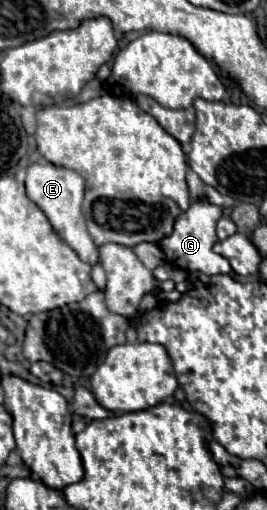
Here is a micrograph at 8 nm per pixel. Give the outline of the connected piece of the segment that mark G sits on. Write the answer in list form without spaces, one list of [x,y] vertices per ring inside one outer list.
[[[191,199],[189,209],[183,211],[175,219],[173,231],[167,237],[161,237],[161,241],[159,241],[159,247],[165,253],[165,259],[171,265],[175,265],[183,271],[199,271],[199,273],[205,273],[205,275],[217,275],[217,273],[235,275],[229,261],[223,255],[213,251],[213,245],[219,241],[217,233],[215,233],[215,227],[217,227],[217,221],[221,217],[223,217],[221,207],[217,207],[217,205],[213,205],[205,199]]]

